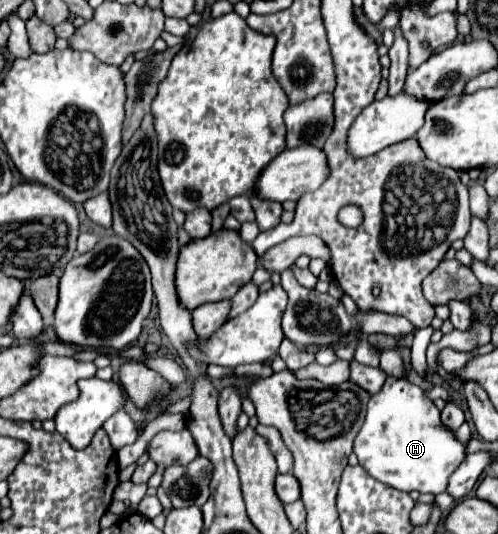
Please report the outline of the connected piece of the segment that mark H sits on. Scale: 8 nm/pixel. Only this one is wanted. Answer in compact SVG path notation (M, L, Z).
M389 376L385 388L369 400L365 424L355 438L355 454L359 464L383 484L403 492L417 490L419 494L437 496L447 490L449 476L465 460L467 444L443 426L439 408L419 386Z

